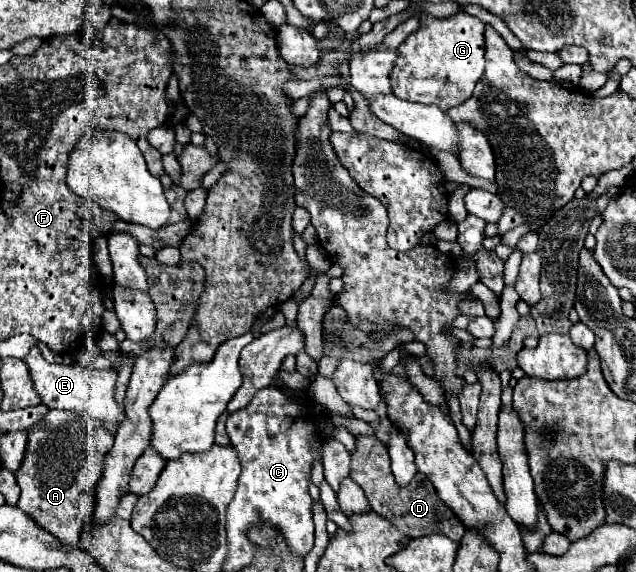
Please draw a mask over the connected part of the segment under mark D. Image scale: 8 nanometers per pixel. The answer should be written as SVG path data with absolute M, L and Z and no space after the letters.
M370 435L356 437L356 449L352 451L352 463L350 463L350 477L364 489L370 507L378 515L394 523L394 527L398 527L410 539L424 537L430 533L442 533L458 543L466 533L464 523L452 513L450 507L442 503L442 499L438 497L434 485L426 475L416 473L410 485L404 485L404 487L400 487L394 481L394 475L390 471L388 449L376 437L370 437Z

